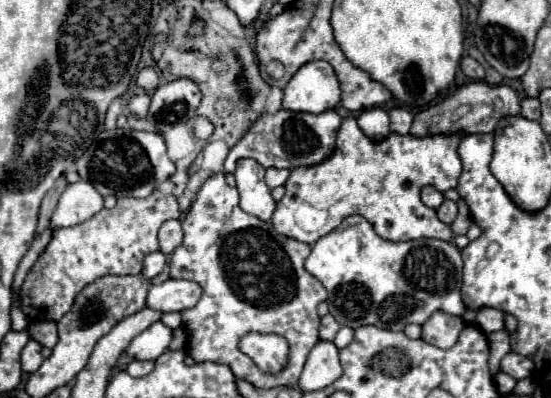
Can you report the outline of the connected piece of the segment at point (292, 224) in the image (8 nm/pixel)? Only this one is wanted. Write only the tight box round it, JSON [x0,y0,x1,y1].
[271,116,465,244]

